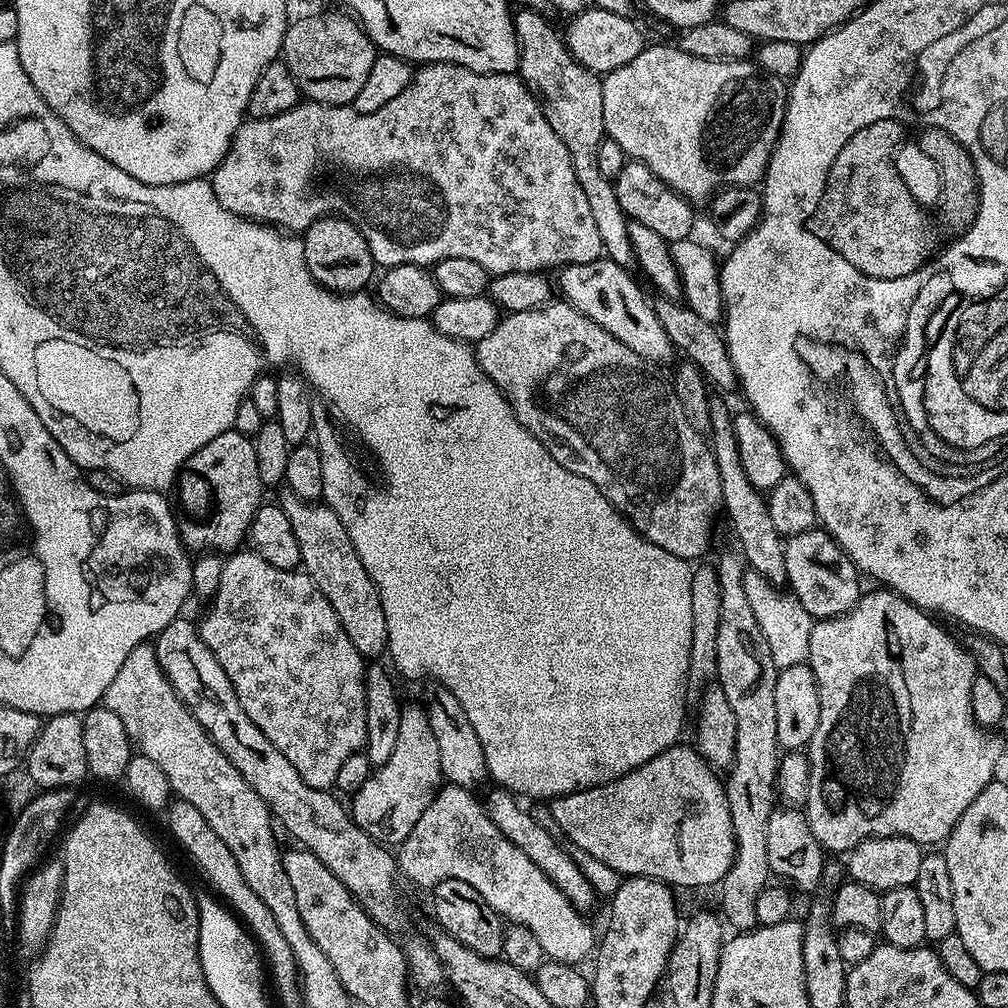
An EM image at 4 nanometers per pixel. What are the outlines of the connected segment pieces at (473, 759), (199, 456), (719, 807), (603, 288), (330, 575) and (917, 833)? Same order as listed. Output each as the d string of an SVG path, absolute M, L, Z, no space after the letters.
M428 682L423 685L423 688L422 707L430 718L434 738L438 738L438 758L440 759L440 771L443 779L447 783L457 784L459 788L475 789L475 784L480 784L486 780L488 767L486 766L486 754L482 754L482 742L478 738L478 734L474 734L474 726L470 726L470 718L466 718L466 710L462 710L462 706L458 706L458 698L454 698L454 694L450 694L450 690L446 690L446 686Z
M229 430L218 434L214 442L206 442L202 450L195 452L184 463L174 485L176 525L180 531L180 539L184 541L185 549L215 550L220 554L228 554L239 549L243 545L240 543L245 543L248 527L252 524L254 514L260 509L262 503L260 491L265 491L265 488L265 484L258 478L258 458L254 454L254 446L249 437L235 430Z
M677 742L622 778L555 797L550 804L555 831L569 845L586 850L591 857L598 858L624 878L648 876L676 890L719 885L733 865L736 843L726 784L716 776L719 776L717 769L704 760L699 750Z
M601 258L594 262L582 262L581 264L566 264L558 272L558 276L560 276L558 292L559 295L560 292L564 295L561 297L572 307L582 314L586 314L586 318L598 322L598 326L602 326L602 330L614 334L614 338L618 338L618 342L622 342L622 346L630 346L630 350L634 350L634 354L638 354L638 358L647 360L653 366L668 363L671 365L674 349L670 338L666 334L666 330L662 330L662 322L658 322L655 307L650 303L650 300L644 297L643 290L636 285L636 280L632 275L633 273L629 269L618 266L618 262L607 258Z
M287 490L281 492L278 503L282 510L286 510L290 526L294 526L303 571L307 572L318 590L322 590L326 602L334 606L334 614L338 614L342 630L346 630L350 642L354 642L354 650L365 658L383 657L388 651L388 635L382 598L370 574L366 574L366 566L362 566L358 550L354 550L354 542L350 542L350 534L346 534L342 518L338 518L338 514L334 514L334 510L323 502L303 500Z
M876 590L865 591L858 603L842 616L834 616L830 620L816 620L810 630L809 654L807 664L814 670L814 678L818 682L820 695L820 713L818 714L818 730L814 730L812 743L806 749L809 762L809 796L806 803L806 815L810 822L810 830L825 853L851 852L858 842L875 836L901 836L910 838L921 846L940 846L954 830L958 818L982 794L987 784L993 783L996 767L1000 764L1000 740L997 733L985 730L974 722L970 706L970 686L978 675L976 662L971 652L963 643L959 644L946 629L943 623L935 624L933 617L921 612L908 600L904 600L896 592Z

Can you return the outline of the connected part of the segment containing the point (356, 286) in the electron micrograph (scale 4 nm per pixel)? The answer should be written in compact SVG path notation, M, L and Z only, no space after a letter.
M337 215L324 216L314 221L307 230L302 233L304 241L304 253L306 254L306 266L310 274L323 288L337 294L359 292L367 289L368 283L373 283L372 268L374 261L370 254L370 246L366 238L352 223Z

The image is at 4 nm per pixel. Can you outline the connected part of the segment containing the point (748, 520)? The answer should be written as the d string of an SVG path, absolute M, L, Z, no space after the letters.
M717 398L711 401L710 447L712 457L716 460L716 473L722 482L722 498L720 499L722 512L725 517L728 515L728 520L732 523L732 532L740 543L738 552L745 565L770 584L780 586L786 581L784 540L780 532L774 528L765 493L756 489L750 482L750 478L746 478L746 472L742 470L742 460L738 458L738 442L734 438L732 429L732 417L733 413L728 412L727 406L722 401Z

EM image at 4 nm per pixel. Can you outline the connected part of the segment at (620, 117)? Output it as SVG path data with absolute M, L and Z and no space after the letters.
M656 44L653 48L652 45L645 46L638 54L638 58L634 58L634 62L626 62L626 66L607 73L603 77L603 81L602 118L607 139L618 142L618 146L622 146L625 157L654 170L654 174L658 174L658 178L662 178L662 182L666 182L675 192L685 196L689 202L697 202L696 200L708 202L711 201L715 192L720 191L723 187L750 188L763 181L772 151L775 150L776 142L780 138L780 128L784 125L784 115L788 105L788 88L785 81L778 79L777 76L771 76L769 72L763 72L759 64L751 59L711 60L710 58L700 58L682 51L679 46L672 45L671 48L668 44Z

